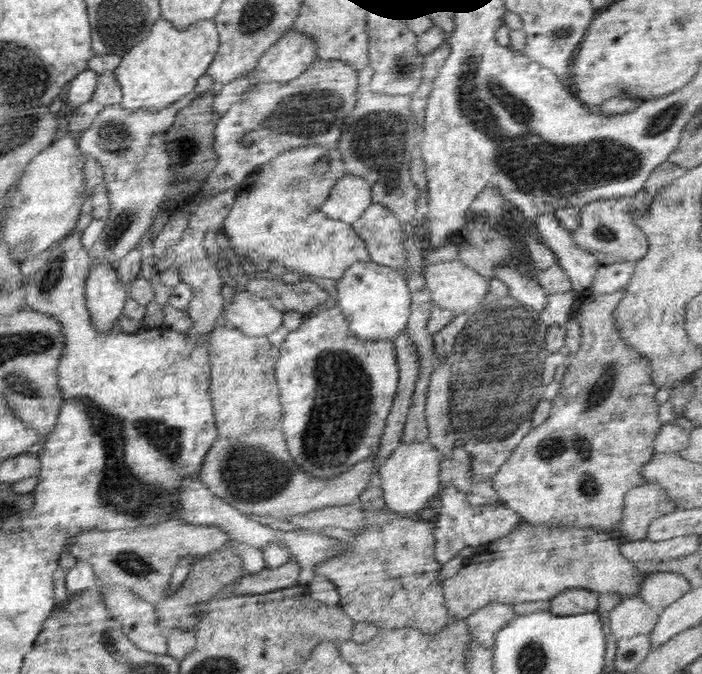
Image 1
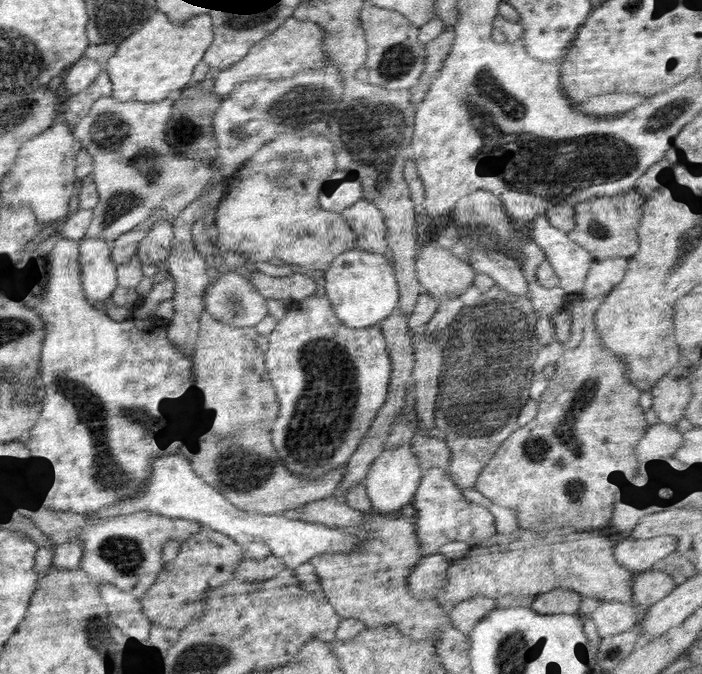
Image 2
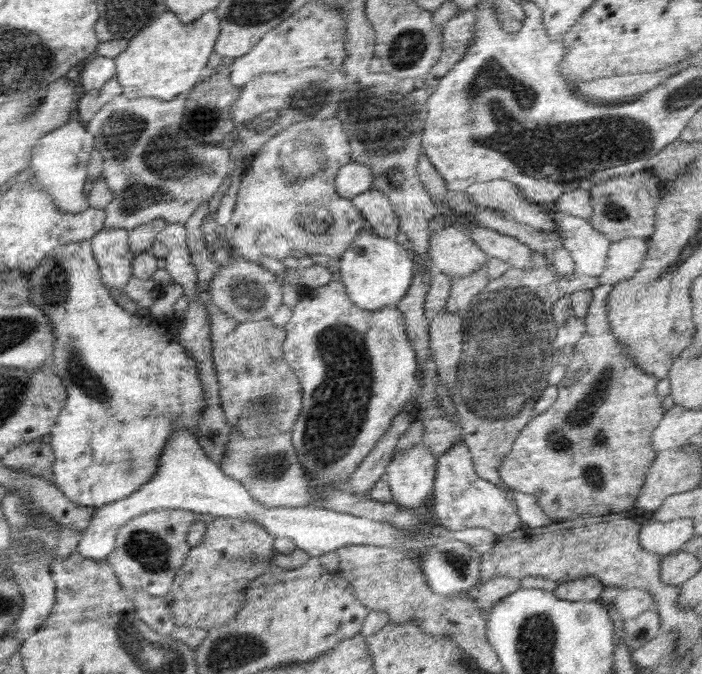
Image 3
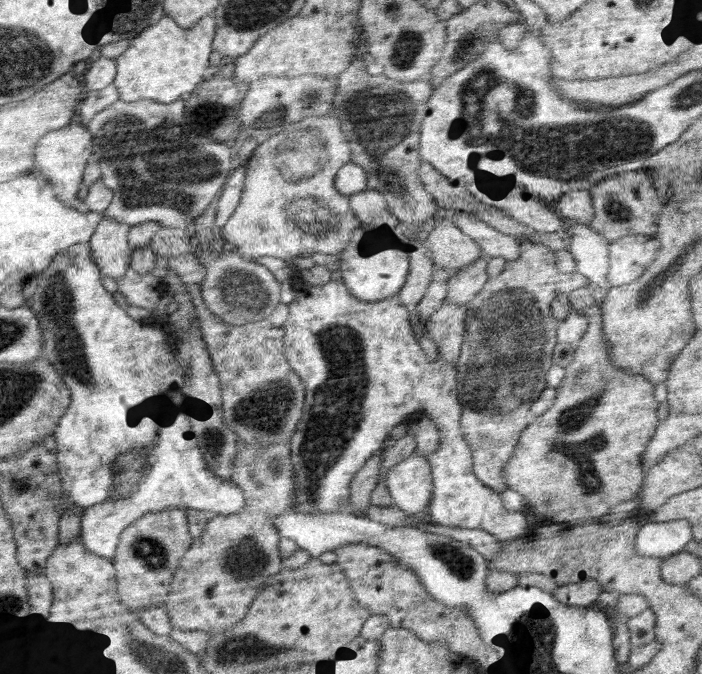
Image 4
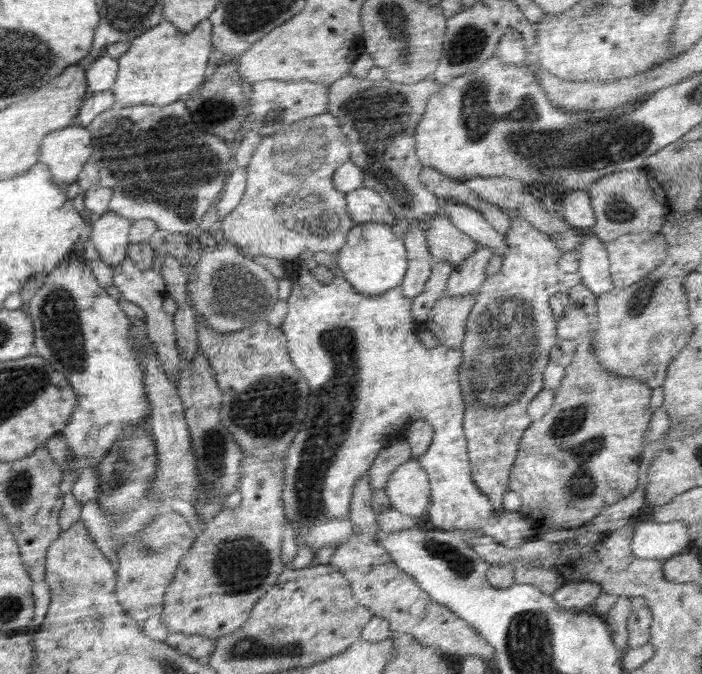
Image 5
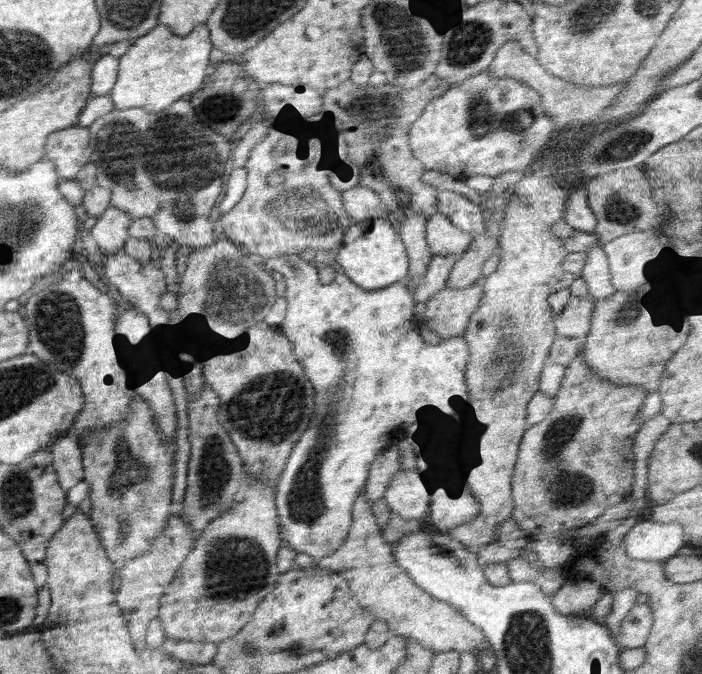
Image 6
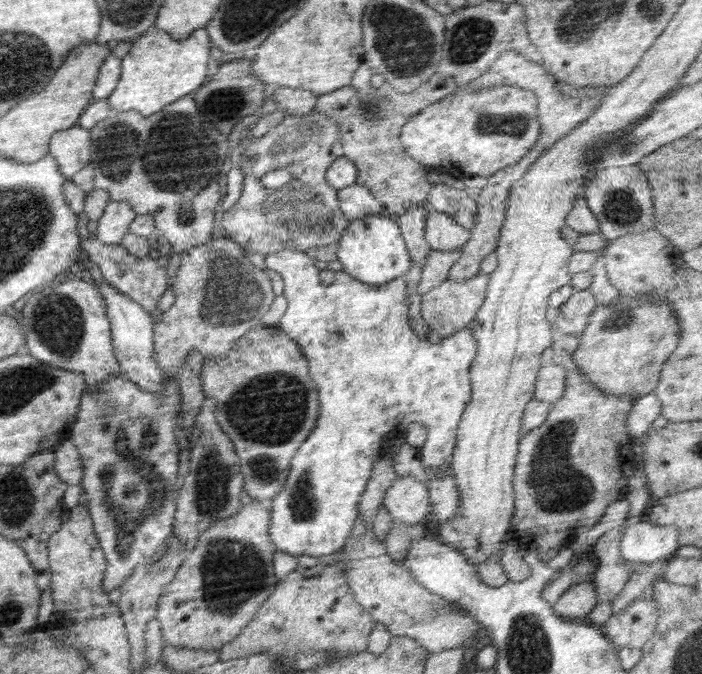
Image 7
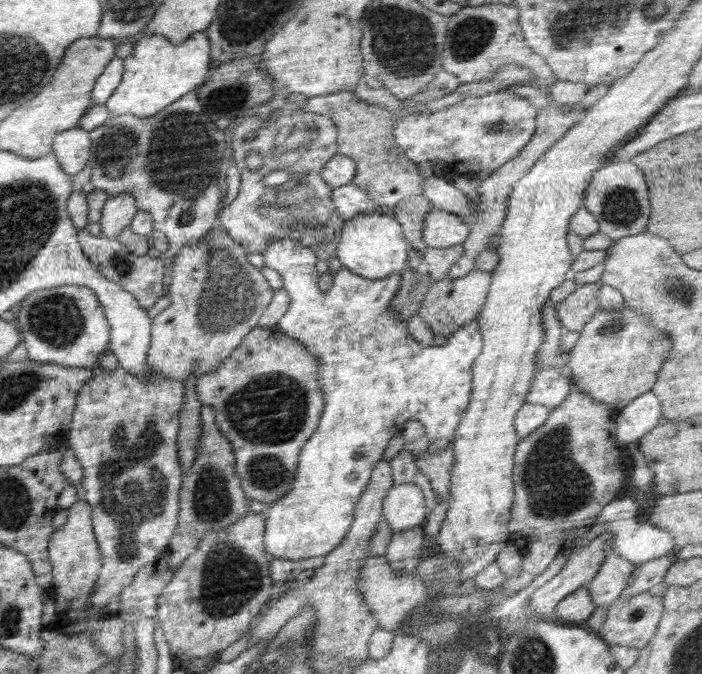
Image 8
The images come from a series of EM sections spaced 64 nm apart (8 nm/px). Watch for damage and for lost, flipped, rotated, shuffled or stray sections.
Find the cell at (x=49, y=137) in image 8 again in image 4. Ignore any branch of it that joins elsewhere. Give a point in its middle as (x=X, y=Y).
(x=1, y=148)

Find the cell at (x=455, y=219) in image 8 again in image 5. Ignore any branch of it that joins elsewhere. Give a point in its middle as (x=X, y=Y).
(x=447, y=245)

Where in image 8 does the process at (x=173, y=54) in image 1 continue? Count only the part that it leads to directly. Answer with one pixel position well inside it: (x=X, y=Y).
(x=158, y=74)

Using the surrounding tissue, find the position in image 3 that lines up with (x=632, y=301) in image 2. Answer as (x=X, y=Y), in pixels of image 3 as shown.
(x=649, y=282)

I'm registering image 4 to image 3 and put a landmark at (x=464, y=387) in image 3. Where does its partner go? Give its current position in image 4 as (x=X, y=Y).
(x=464, y=387)

